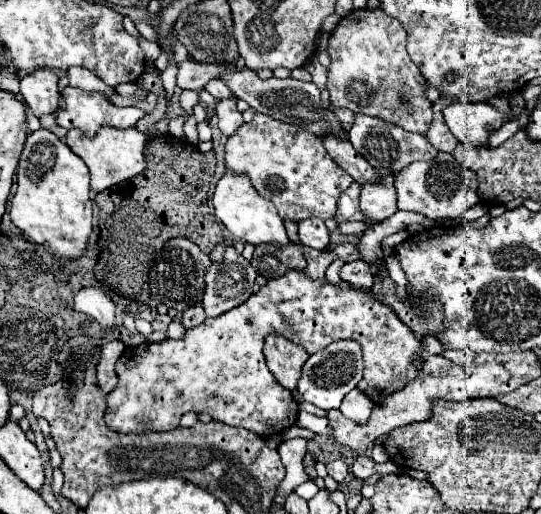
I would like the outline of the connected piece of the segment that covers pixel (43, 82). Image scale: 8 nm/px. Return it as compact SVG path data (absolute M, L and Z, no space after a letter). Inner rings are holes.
M37 69L21 79L21 95L35 117L55 113L59 107L57 75L47 69Z

